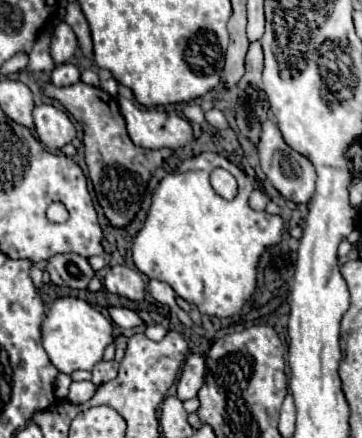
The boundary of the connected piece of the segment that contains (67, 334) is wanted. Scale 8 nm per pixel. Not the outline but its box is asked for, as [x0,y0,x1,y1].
[42,296,112,374]

